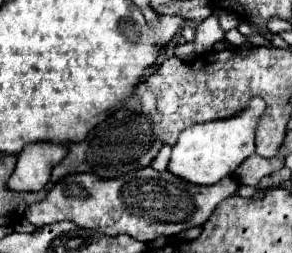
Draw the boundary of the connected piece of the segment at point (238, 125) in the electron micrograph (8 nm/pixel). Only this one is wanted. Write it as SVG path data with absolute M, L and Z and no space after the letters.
M253 98L243 110L243 114L239 116L185 128L179 134L177 144L173 146L173 154L167 170L187 182L201 184L201 186L217 184L221 178L231 176L247 156L255 154L255 126L257 126L257 118L263 112L265 112L265 100Z

